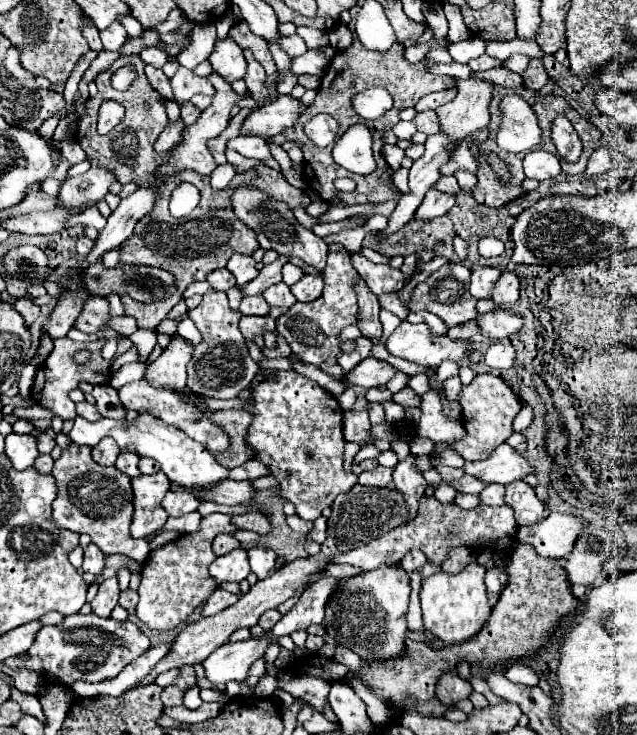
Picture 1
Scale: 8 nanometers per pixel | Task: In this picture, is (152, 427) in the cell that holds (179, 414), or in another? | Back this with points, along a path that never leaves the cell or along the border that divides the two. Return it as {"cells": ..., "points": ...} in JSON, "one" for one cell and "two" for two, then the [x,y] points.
{"cells":"two","points":[[139,414],[154,415],[163,419],[165,423],[180,429],[185,435],[200,443],[205,449],[208,449],[216,456]]}

